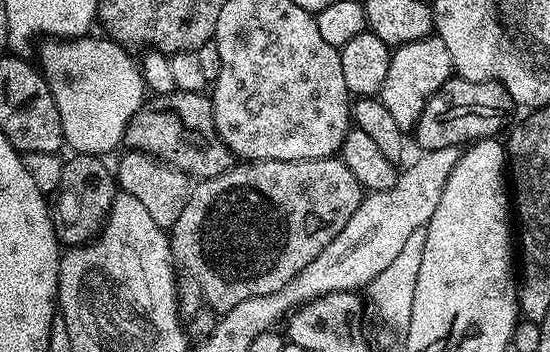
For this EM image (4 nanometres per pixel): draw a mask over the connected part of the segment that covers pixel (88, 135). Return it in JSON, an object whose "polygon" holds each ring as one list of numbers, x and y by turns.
{"polygon":[[108,36,70,37,68,39,49,39,41,49,39,68,47,87,51,87,51,95,55,99,55,107,59,107,59,119,63,127,65,145,73,148,74,154,86,153,92,157,104,158,105,153,120,146,125,139,127,123,131,123,138,111,146,104,147,86,145,76,141,74,140,64,128,53,124,44,118,43]]}

